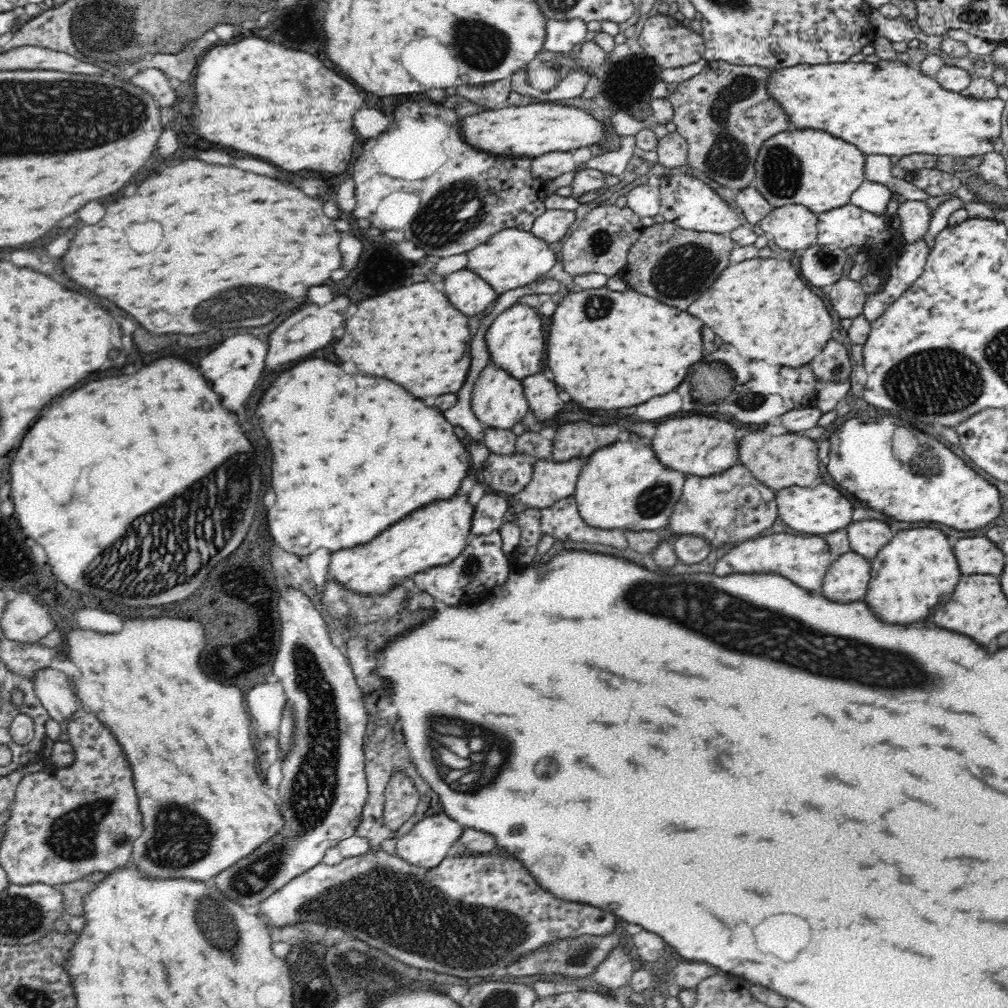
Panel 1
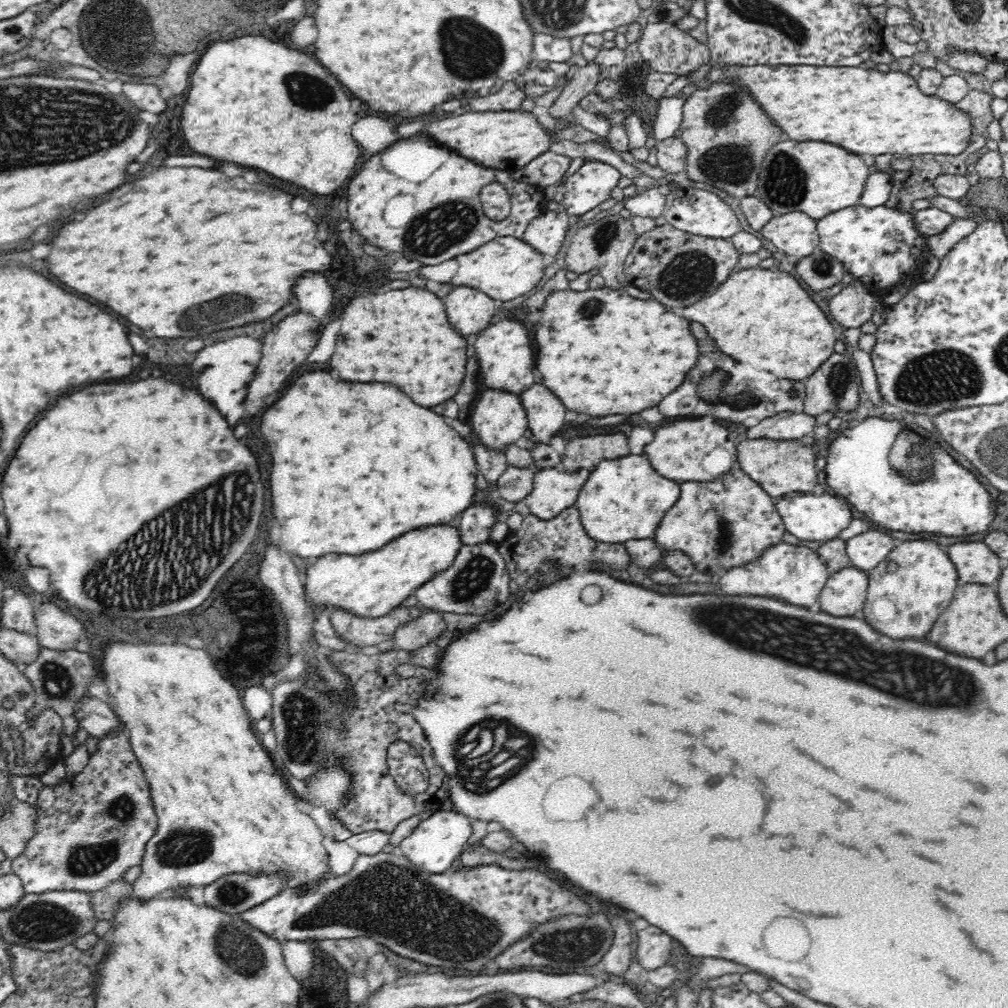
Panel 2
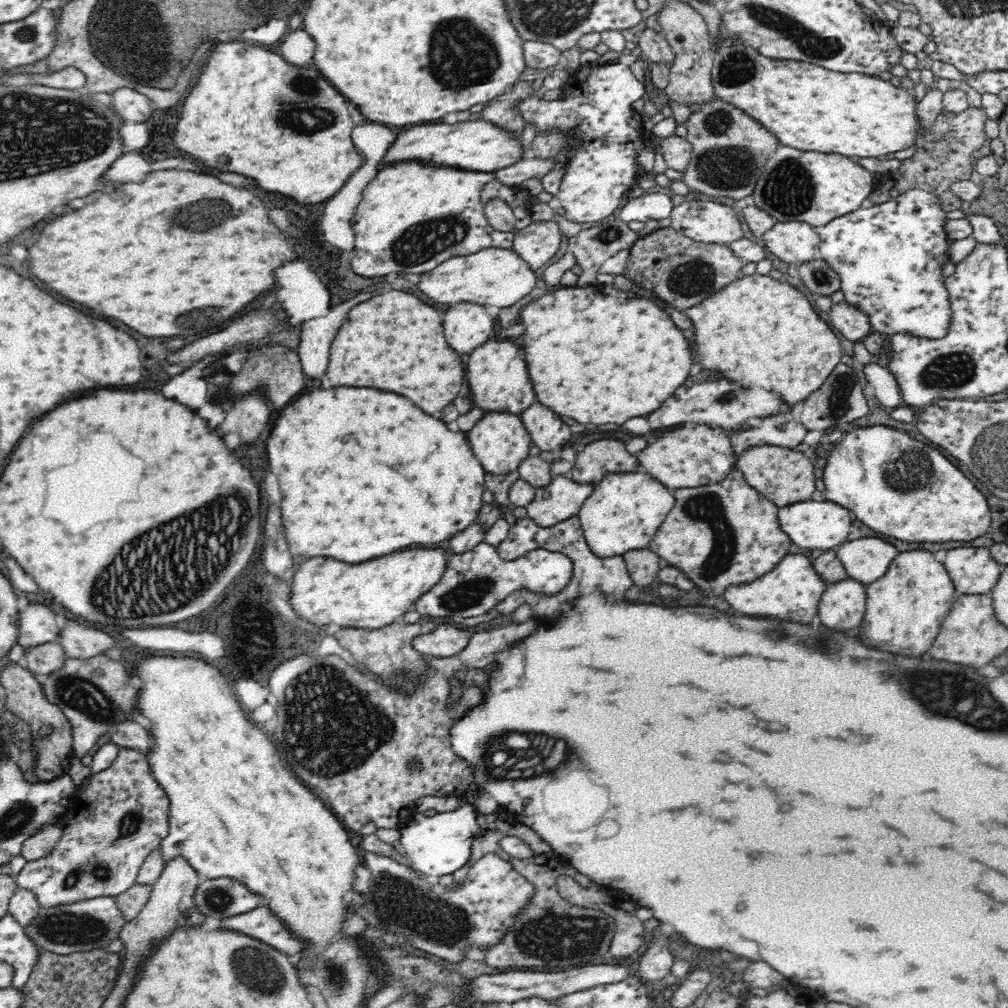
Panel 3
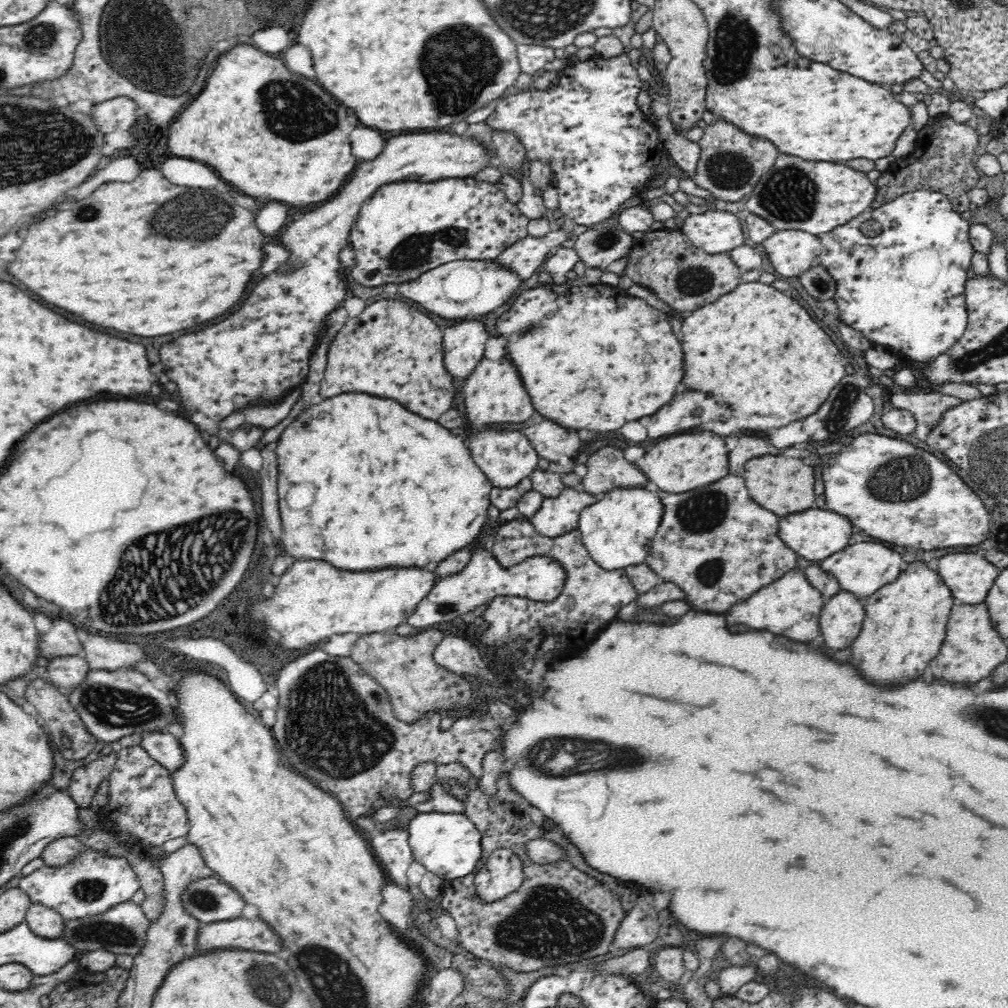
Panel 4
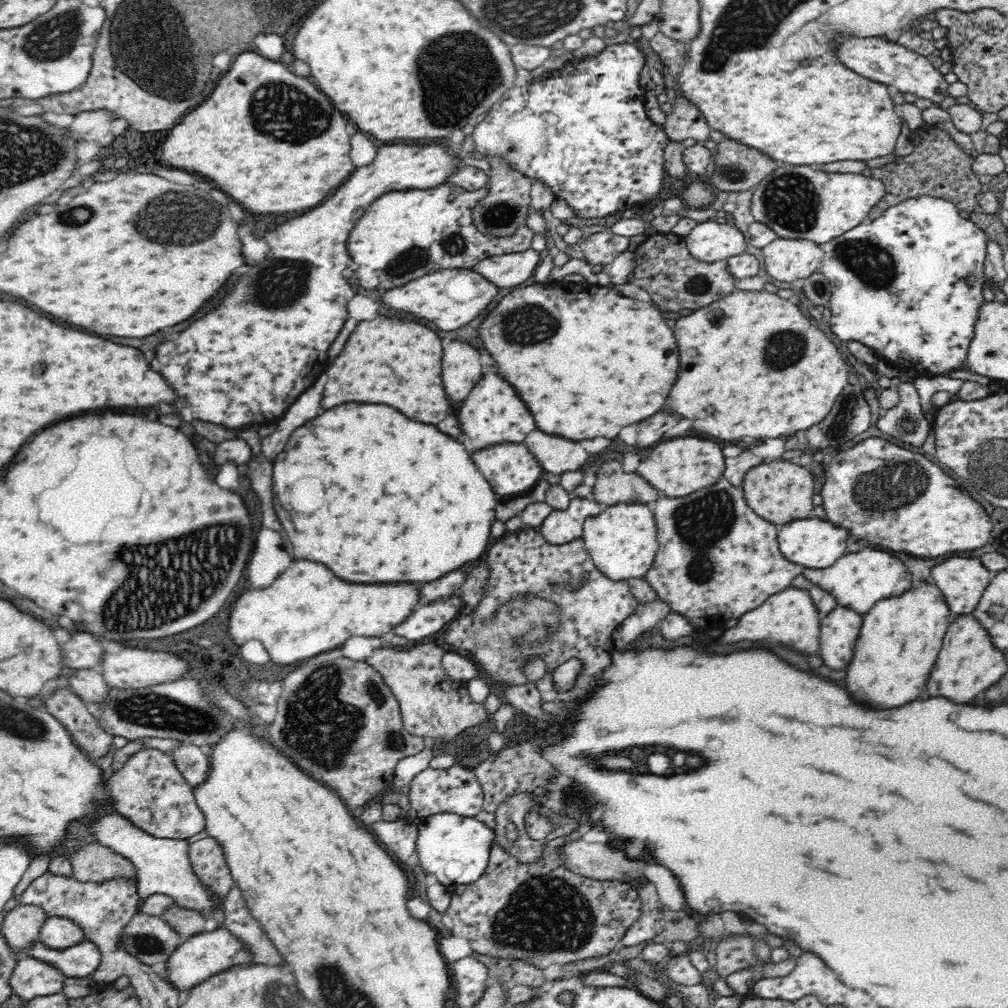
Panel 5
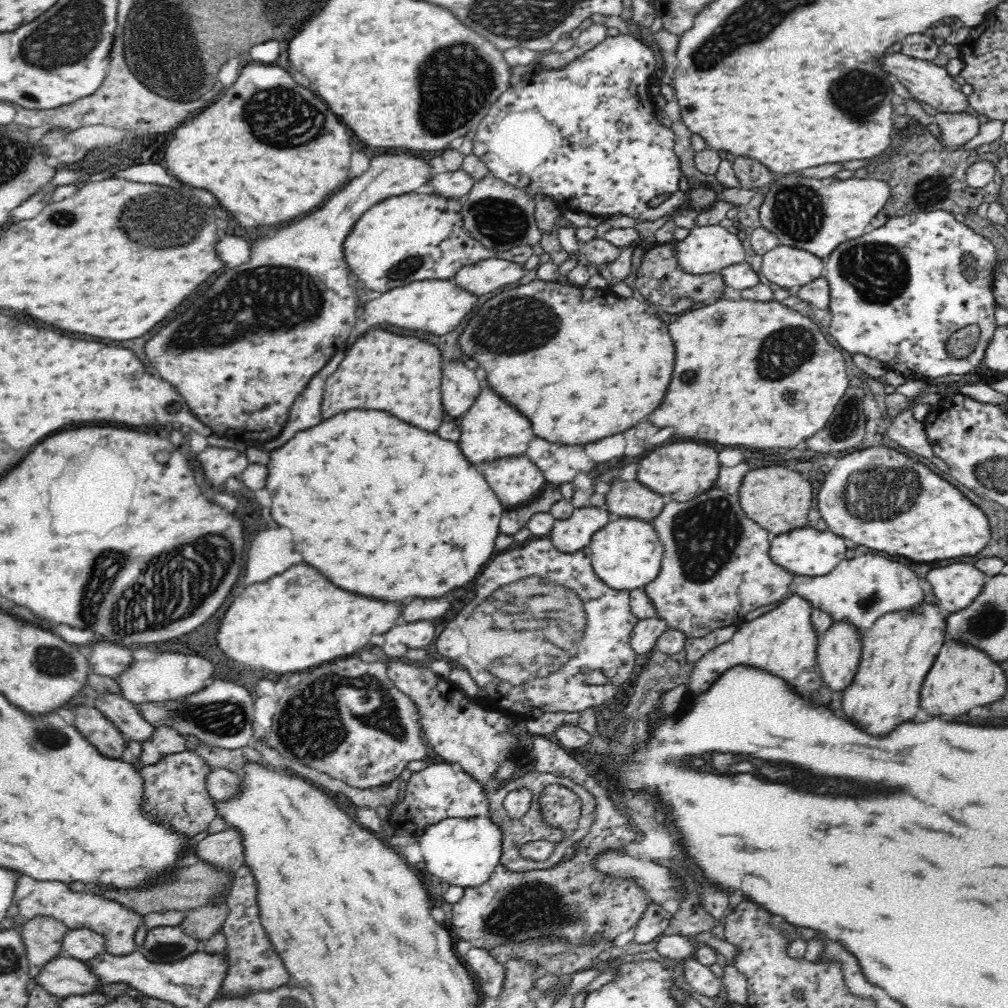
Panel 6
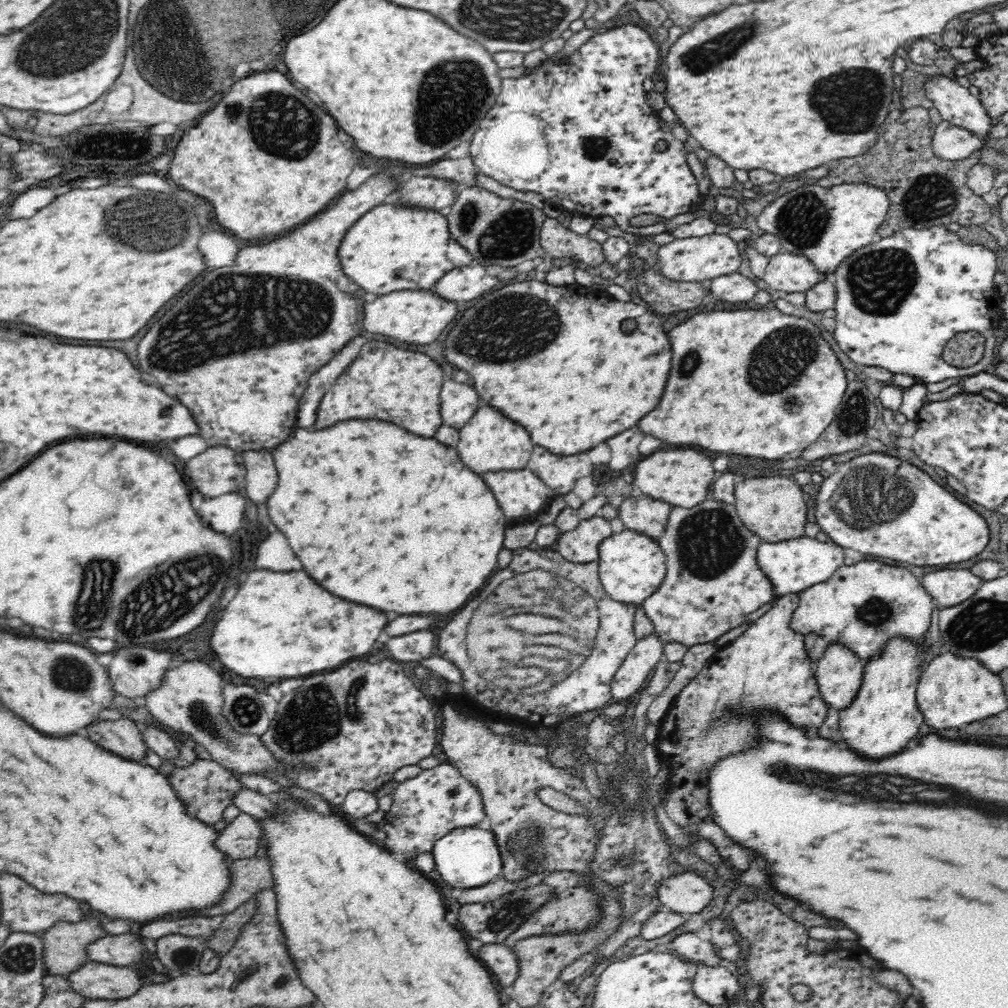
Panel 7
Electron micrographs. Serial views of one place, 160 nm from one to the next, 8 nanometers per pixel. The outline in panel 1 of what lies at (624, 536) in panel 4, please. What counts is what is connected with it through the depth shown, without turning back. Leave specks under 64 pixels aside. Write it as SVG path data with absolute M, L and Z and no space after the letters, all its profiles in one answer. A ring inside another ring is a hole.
M630 436L628 442L606 444L587 457L574 494L579 513L591 527L658 531L669 526L674 504L682 496L684 474L660 464L650 444Z

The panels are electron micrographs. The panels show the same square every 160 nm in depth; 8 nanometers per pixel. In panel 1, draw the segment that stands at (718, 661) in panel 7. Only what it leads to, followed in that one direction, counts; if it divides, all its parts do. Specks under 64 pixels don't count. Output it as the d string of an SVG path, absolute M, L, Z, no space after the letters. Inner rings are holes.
M785 532L758 536L734 545L716 560L714 572L726 576L730 572L777 572L806 590L820 590L827 568L833 561L832 552L822 535L803 536Z

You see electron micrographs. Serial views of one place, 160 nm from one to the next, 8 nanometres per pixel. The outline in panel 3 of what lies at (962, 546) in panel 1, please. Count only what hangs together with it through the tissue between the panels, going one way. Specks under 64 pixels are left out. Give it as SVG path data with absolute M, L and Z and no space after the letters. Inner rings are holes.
M954 548L946 552L946 570L957 594L986 594L998 582L1000 566L988 548Z

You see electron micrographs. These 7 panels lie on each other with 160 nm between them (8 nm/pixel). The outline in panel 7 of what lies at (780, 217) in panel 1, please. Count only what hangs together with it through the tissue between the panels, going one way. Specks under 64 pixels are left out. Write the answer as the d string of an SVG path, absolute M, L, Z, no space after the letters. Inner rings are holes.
M781 250L769 258L762 279L783 295L805 293L818 281L824 280L824 275L806 255Z

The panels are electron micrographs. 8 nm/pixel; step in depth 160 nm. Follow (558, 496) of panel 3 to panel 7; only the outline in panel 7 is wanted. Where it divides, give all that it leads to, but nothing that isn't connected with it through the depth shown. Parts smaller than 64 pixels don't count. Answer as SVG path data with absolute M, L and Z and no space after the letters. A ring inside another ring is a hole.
M596 514L561 532L553 547L570 562L594 562L598 560L598 544L611 534L610 520Z

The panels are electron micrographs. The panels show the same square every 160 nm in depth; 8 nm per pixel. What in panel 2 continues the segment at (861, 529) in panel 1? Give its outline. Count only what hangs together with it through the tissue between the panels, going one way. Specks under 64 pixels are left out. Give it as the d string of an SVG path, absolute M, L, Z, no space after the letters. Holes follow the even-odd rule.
M868 529L849 538L846 544L851 565L868 572L886 559L886 554L894 548L896 542L884 532Z

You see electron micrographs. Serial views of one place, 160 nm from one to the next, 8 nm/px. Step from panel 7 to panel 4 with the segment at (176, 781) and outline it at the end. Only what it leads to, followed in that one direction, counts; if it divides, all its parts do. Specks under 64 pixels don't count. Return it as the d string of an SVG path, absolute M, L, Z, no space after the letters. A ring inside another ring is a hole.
M140 745L117 752L109 780L108 804L97 810L96 814L104 832L114 835L114 841L144 851L146 847L159 847L168 840L187 836L186 809L174 793L170 772Z

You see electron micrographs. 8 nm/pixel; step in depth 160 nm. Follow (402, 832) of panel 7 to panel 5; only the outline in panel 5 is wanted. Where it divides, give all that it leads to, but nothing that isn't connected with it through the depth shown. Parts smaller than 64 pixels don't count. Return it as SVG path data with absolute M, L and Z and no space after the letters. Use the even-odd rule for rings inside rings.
M461 762L453 764L452 768L446 768L446 770L432 770L432 768L428 768L421 774L418 774L410 782L409 786L409 806L422 818L442 812L473 817L482 810L482 806L484 805L484 794L475 773Z

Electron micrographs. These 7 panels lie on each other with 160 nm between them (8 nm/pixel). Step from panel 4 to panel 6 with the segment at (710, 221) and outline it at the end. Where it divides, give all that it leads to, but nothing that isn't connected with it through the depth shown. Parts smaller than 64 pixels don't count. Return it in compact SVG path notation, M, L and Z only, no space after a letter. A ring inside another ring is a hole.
M719 224L694 227L685 239L675 242L675 251L679 265L684 269L684 272L690 274L719 272L730 264L745 262L744 254L746 254L742 238Z

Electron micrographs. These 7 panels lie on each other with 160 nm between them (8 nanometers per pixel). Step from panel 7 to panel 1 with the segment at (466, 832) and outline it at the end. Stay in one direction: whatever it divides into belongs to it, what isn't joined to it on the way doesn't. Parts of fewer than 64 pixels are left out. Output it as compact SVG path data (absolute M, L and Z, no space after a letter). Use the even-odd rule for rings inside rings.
M446 813L418 821L412 830L396 841L395 854L406 862L424 868L438 866L453 853L463 828Z

